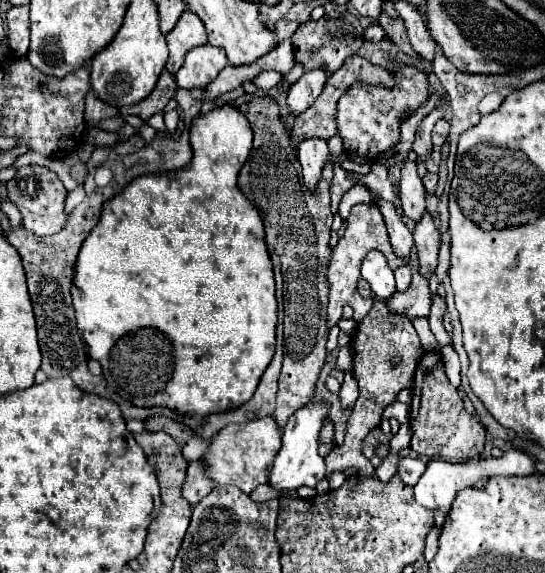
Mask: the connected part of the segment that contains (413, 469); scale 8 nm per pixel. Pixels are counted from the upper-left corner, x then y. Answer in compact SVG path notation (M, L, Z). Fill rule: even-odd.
M399 457L399 463L397 463L397 473L399 479L403 479L405 483L417 483L417 479L421 477L421 473L425 471L425 463L421 459L403 459Z

